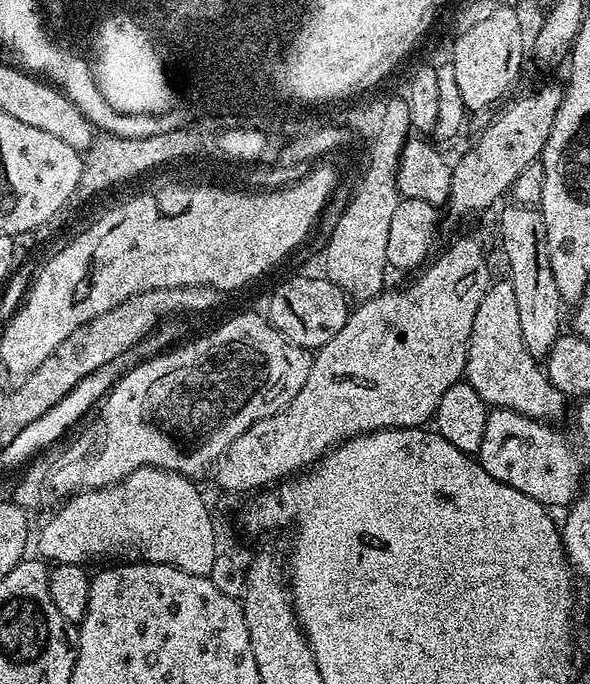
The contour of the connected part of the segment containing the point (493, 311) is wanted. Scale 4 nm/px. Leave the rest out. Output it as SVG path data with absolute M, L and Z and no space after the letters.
M503 279L497 284L496 281L489 283L478 306L478 314L474 314L474 326L470 326L463 379L470 386L474 386L474 390L478 390L478 398L482 398L485 404L492 408L509 408L529 416L531 420L555 421L555 416L560 416L564 412L566 397L551 384L548 373L526 350L526 342L522 342L522 325L518 323L518 302L514 298L514 286L511 279Z

